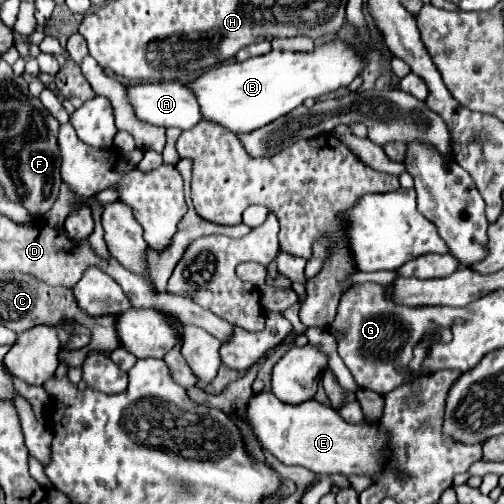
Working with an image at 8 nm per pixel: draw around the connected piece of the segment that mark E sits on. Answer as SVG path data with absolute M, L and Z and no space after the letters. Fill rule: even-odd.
M272 392L254 394L244 408L252 438L286 466L304 466L314 474L368 474L374 476L384 462L386 436L378 432L378 422L348 424L330 406L316 400L286 404Z

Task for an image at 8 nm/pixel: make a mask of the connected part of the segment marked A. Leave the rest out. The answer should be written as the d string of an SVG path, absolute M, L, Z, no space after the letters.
M146 82L136 86L126 86L126 94L128 94L128 102L132 102L136 118L142 118L148 124L164 126L164 128L176 126L180 130L188 130L202 120L194 94L186 90L180 82Z

